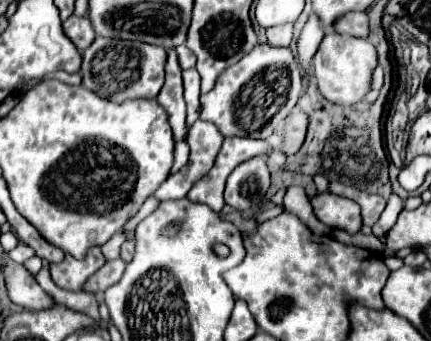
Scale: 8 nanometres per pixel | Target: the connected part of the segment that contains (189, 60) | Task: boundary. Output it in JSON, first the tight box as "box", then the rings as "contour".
{"box":[176,45,196,69],"contour":[[[178,45],[176,47],[178,59],[180,59],[180,67],[182,69],[192,69],[196,65],[196,55],[186,47],[186,45]]]}

